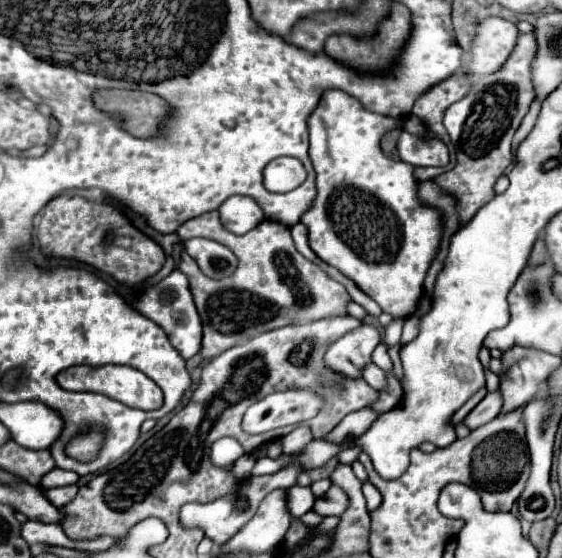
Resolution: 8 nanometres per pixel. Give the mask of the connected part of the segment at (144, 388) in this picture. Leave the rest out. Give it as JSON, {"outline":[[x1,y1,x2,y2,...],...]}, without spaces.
{"outline":[[73,366,73,368,67,368,63,372,57,374,57,384,65,390,83,390,83,392,99,392,99,394,105,394,113,400,119,400,131,408,139,408,139,410,155,410,161,406,161,400,163,400,163,392,161,388,149,380,143,372,137,372,135,368,131,366,99,366,99,368,93,368,93,366]]}

